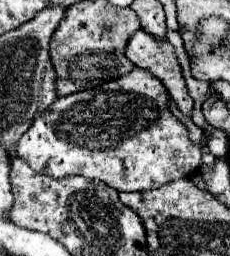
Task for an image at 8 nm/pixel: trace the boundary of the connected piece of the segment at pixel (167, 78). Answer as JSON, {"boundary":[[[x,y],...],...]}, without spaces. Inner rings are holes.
{"boundary":[[[139,29],[131,35],[125,55],[137,67],[155,75],[169,89],[179,111],[185,117],[191,117],[193,99],[189,97],[187,85],[185,85],[183,73],[181,73],[181,65],[175,57],[175,49],[169,41],[163,43],[161,39],[155,39],[149,33]]]}

